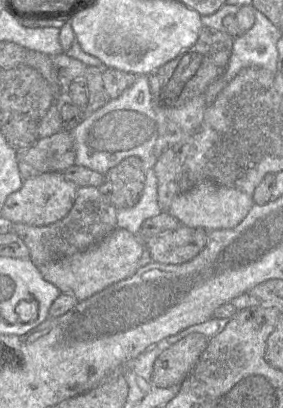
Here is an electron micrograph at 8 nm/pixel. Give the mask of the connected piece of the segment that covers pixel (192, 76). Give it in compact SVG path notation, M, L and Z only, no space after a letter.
M203 26L194 45L184 49L174 59L148 75L153 110L154 105L166 108L182 107L190 100L203 95L226 71L234 39L227 33Z

